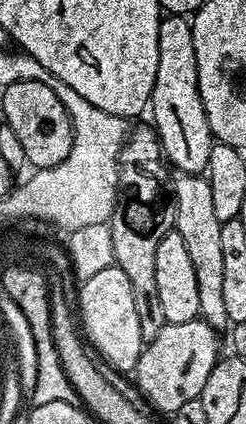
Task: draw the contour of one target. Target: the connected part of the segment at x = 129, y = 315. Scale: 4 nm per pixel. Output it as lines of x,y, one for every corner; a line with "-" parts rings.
114,264
91,276
90,279
82,281
79,287
81,287
79,322
87,338
89,333
88,341
92,349
102,359
105,357
115,369
131,372
137,366
143,345
138,313
135,312
134,297
131,294
131,280

